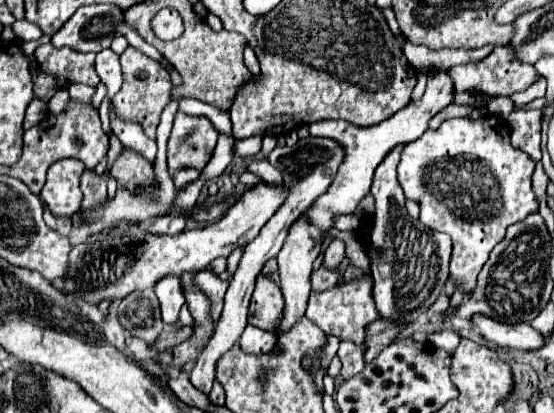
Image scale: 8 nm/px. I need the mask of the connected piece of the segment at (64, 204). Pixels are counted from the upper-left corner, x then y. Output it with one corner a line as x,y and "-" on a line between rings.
75,158
55,162
49,168
47,182
41,190
41,198
49,204
53,214
73,216
81,208
83,192
79,188
79,178
83,170
85,164

